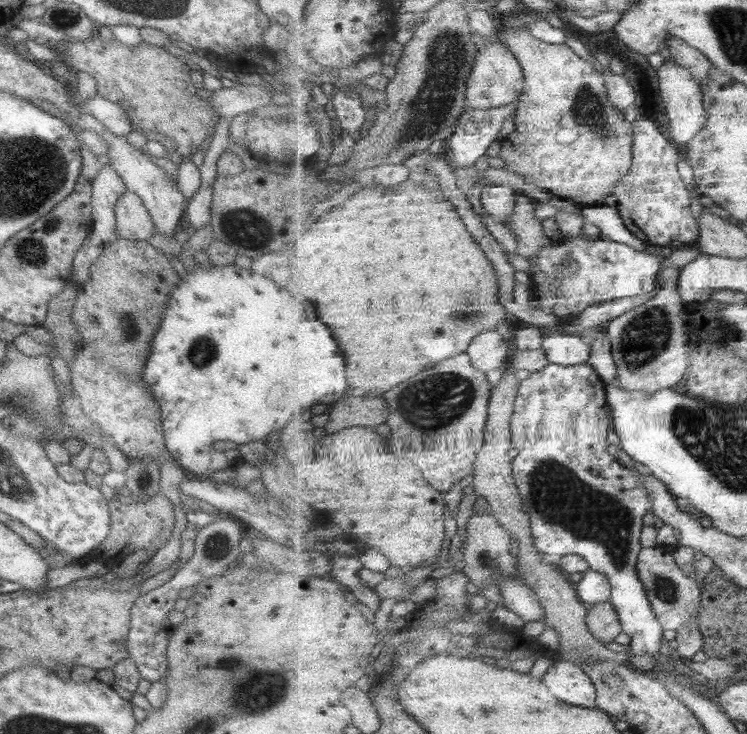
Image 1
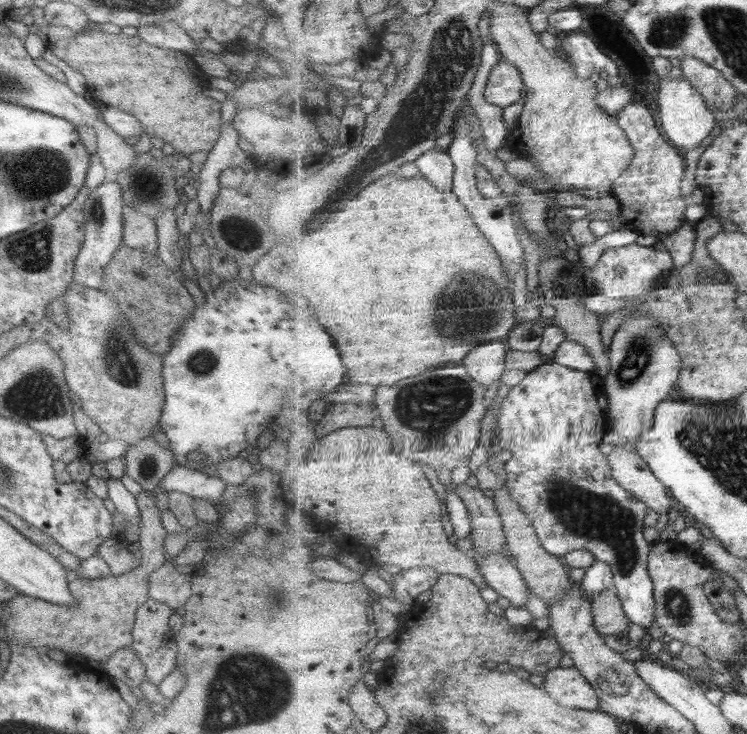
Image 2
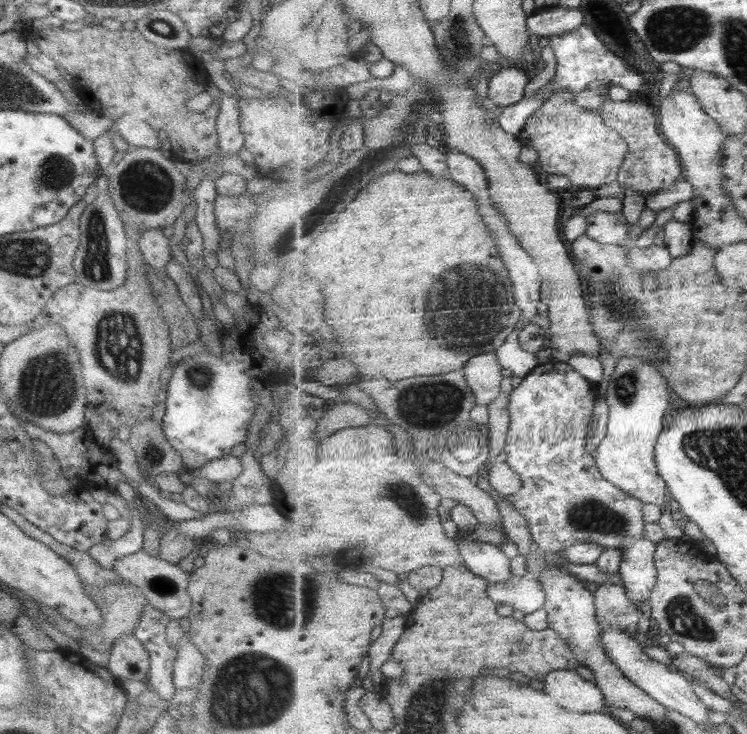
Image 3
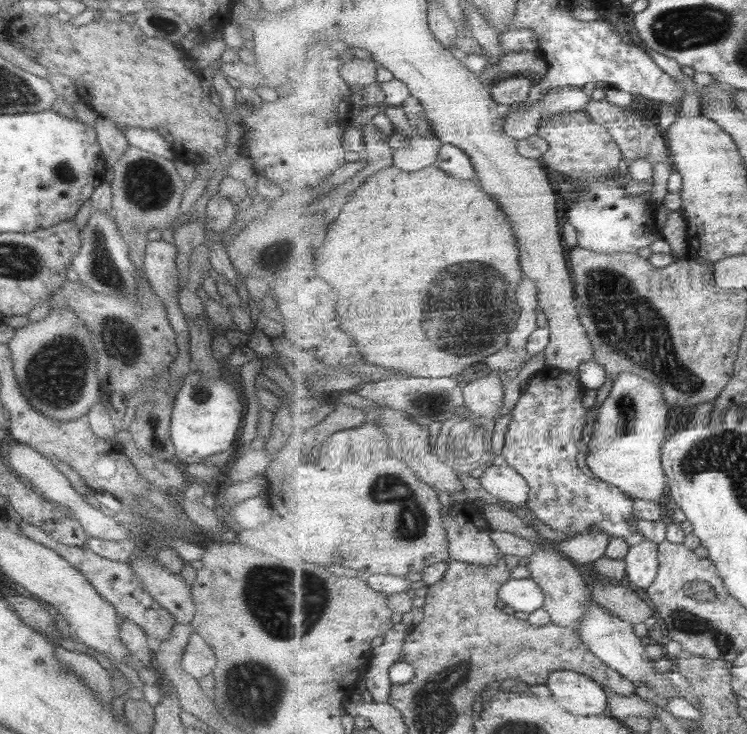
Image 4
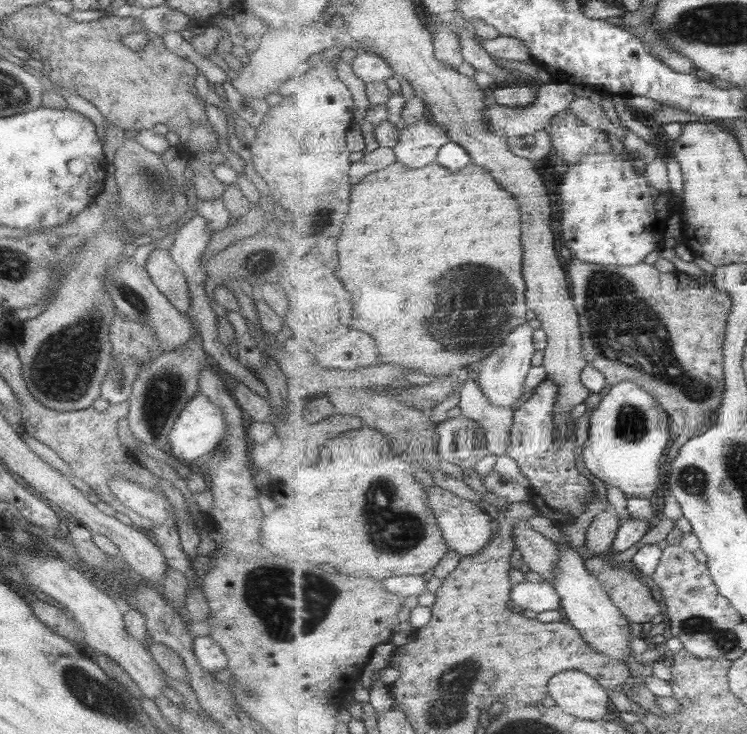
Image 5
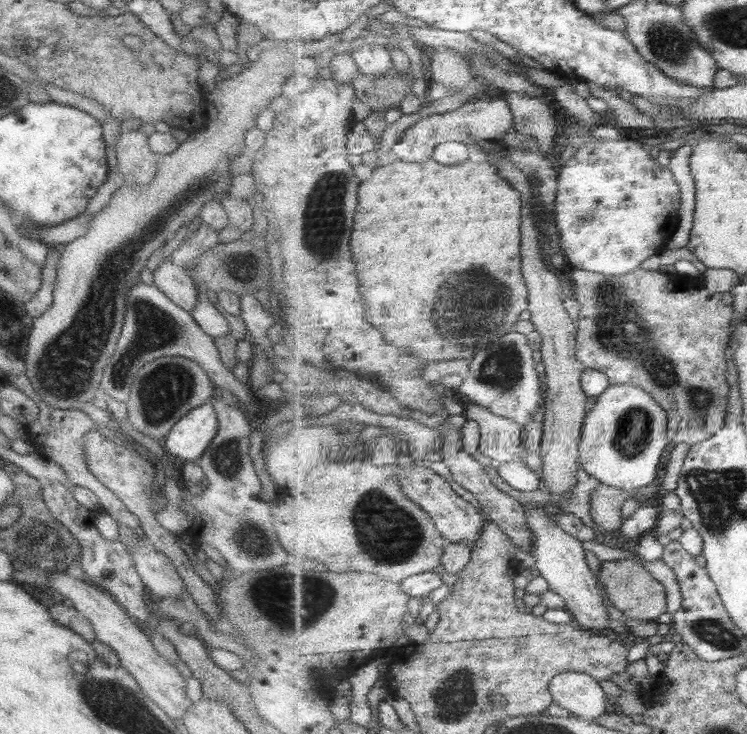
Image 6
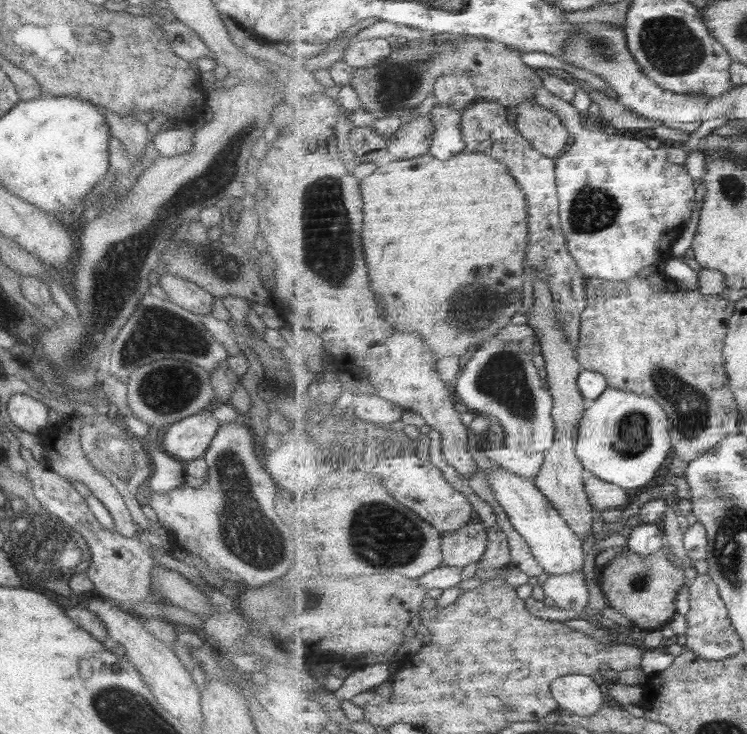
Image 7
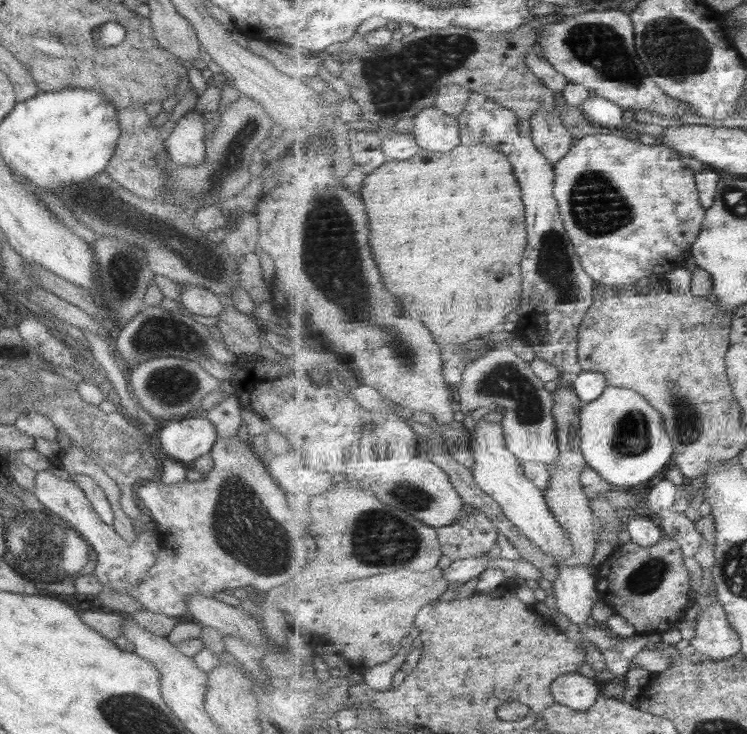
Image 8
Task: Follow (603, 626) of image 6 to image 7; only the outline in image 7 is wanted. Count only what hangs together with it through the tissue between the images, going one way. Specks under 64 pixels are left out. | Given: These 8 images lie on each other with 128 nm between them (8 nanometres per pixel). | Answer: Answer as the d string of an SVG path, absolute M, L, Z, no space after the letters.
M492 463L493 468L486 472L489 477L488 487L492 489L513 525L528 543L538 563L548 574L554 576L582 571L587 556L584 554L584 542L579 538L577 531L561 516L561 512L554 507L553 502L534 480L516 475L507 470L502 463Z

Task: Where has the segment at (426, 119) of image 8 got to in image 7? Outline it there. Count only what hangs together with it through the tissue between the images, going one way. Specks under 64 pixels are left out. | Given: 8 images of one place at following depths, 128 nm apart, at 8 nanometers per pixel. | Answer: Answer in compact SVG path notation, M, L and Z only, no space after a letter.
M436 106L428 115L436 122L430 154L447 161L467 151L463 132L463 111Z

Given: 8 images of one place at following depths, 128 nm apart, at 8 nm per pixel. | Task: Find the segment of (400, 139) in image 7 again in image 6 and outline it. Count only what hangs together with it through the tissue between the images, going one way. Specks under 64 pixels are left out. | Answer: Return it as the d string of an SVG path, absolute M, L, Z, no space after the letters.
M506 98L472 99L459 109L448 113L435 115L425 113L424 118L405 132L406 136L393 147L393 152L398 154L402 161L423 163L434 158L434 153L440 144L459 142L466 145L473 139L503 140L515 129L516 116Z

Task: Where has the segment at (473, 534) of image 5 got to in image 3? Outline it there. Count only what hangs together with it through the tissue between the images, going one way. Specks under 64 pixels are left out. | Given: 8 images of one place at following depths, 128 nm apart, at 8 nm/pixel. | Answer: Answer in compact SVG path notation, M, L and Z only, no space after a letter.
M461 536L458 540L464 561L474 574L482 575L490 583L503 583L514 579L512 560L492 543L482 543Z

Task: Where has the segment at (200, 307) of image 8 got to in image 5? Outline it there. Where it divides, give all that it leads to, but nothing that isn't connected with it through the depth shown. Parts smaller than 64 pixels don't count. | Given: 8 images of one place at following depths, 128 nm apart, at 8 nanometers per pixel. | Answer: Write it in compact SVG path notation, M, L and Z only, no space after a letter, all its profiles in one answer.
M156 248L149 253L144 267L153 284L168 298L170 303L188 315L191 294L183 270L170 256L168 248Z

